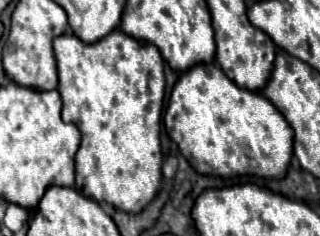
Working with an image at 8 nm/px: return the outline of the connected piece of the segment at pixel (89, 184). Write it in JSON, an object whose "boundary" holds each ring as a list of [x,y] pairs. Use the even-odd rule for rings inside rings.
{"boundary":[[[112,30],[108,36],[92,44],[66,32],[54,38],[54,54],[60,76],[58,90],[62,96],[62,120],[72,122],[82,134],[76,152],[76,188],[92,200],[108,202],[126,212],[140,212],[158,194],[162,182],[160,120],[164,104],[164,60],[158,48],[120,30]]]}

